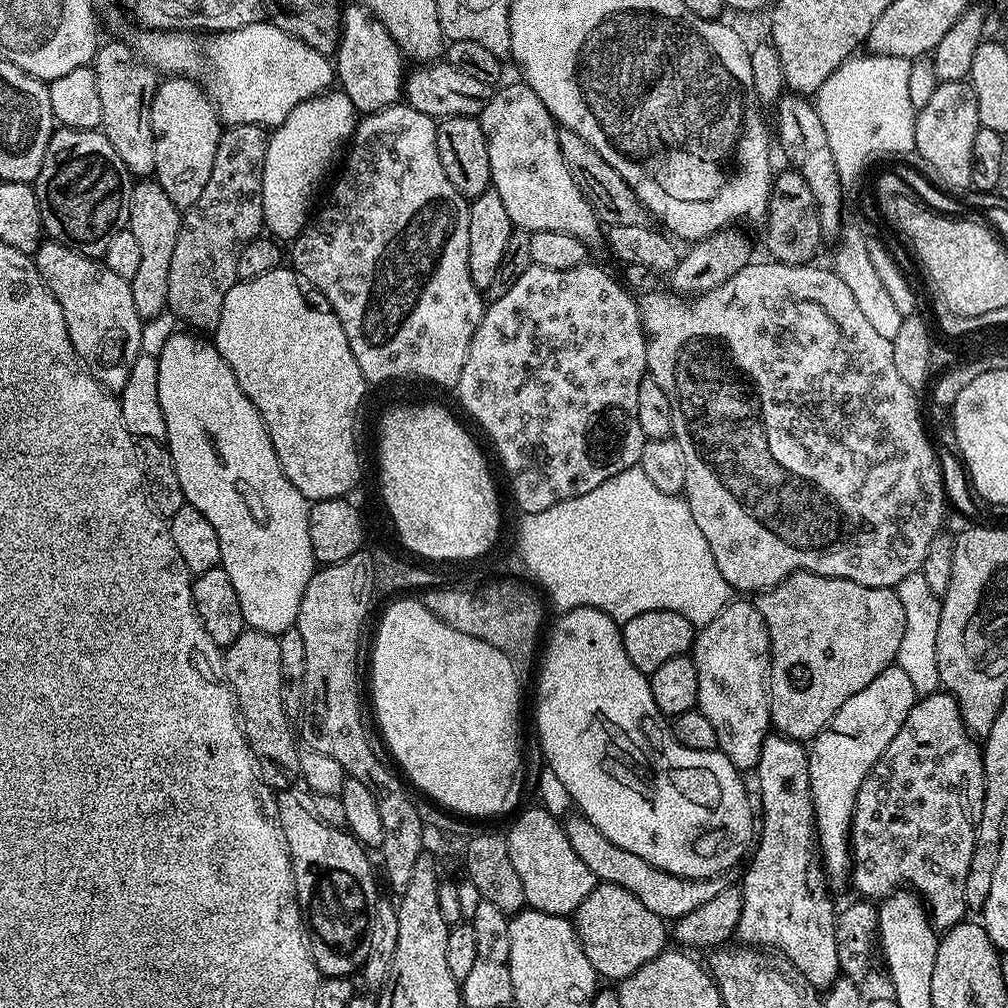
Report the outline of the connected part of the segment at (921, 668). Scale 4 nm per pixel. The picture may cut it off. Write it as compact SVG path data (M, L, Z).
M921 571L902 578L894 590L898 594L898 602L902 602L902 610L906 610L906 630L902 634L895 663L902 670L906 670L906 674L910 674L910 682L914 682L917 697L929 696L941 687L938 674L938 622L941 597L930 590L929 583Z

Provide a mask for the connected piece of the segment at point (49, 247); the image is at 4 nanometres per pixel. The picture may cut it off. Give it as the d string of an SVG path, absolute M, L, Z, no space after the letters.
M55 242L41 243L34 253L36 269L40 277L48 283L48 289L54 294L58 306L62 306L66 318L66 330L70 334L70 342L80 355L80 361L90 370L90 374L109 392L119 393L126 386L126 378L130 378L130 370L134 362L142 355L140 343L144 340L142 321L138 310L134 310L134 294L131 283L108 269L107 264L91 256L83 256L64 244Z

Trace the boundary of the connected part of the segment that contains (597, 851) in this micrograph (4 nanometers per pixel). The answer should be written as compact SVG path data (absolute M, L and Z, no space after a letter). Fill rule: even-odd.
M573 814L568 820L565 819L564 832L567 834L575 854L589 867L597 881L620 885L623 889L629 890L638 898L638 902L646 907L646 910L653 911L663 920L677 920L684 917L691 911L698 909L703 903L710 902L718 894L725 892L738 880L735 869L728 869L704 879L688 879L670 874L668 871L646 862L638 854L622 850L621 847L614 845L593 823L579 814Z

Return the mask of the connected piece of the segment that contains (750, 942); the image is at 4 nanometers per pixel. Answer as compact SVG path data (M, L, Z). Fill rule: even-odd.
M770 734L762 742L762 754L760 761L755 766L754 775L756 780L760 783L760 804L758 800L758 808L764 811L764 825L759 825L758 828L758 843L755 845L754 851L751 853L748 864L748 873L743 874L742 883L739 885L740 897L742 898L742 910L738 914L738 924L734 933L735 939L744 946L759 946L764 950L775 950L779 955L783 956L785 960L789 960L794 967L796 967L806 979L808 985L817 990L827 990L836 983L838 977L841 975L841 970L838 960L838 946L836 945L836 917L838 915L837 909L832 909L832 900L828 897L828 892L824 889L824 880L826 881L825 873L822 871L819 863L812 864L812 856L814 860L814 827L815 820L812 814L812 799L810 798L810 778L808 777L808 753L805 745L799 740L791 740L789 736L781 736L779 734Z

